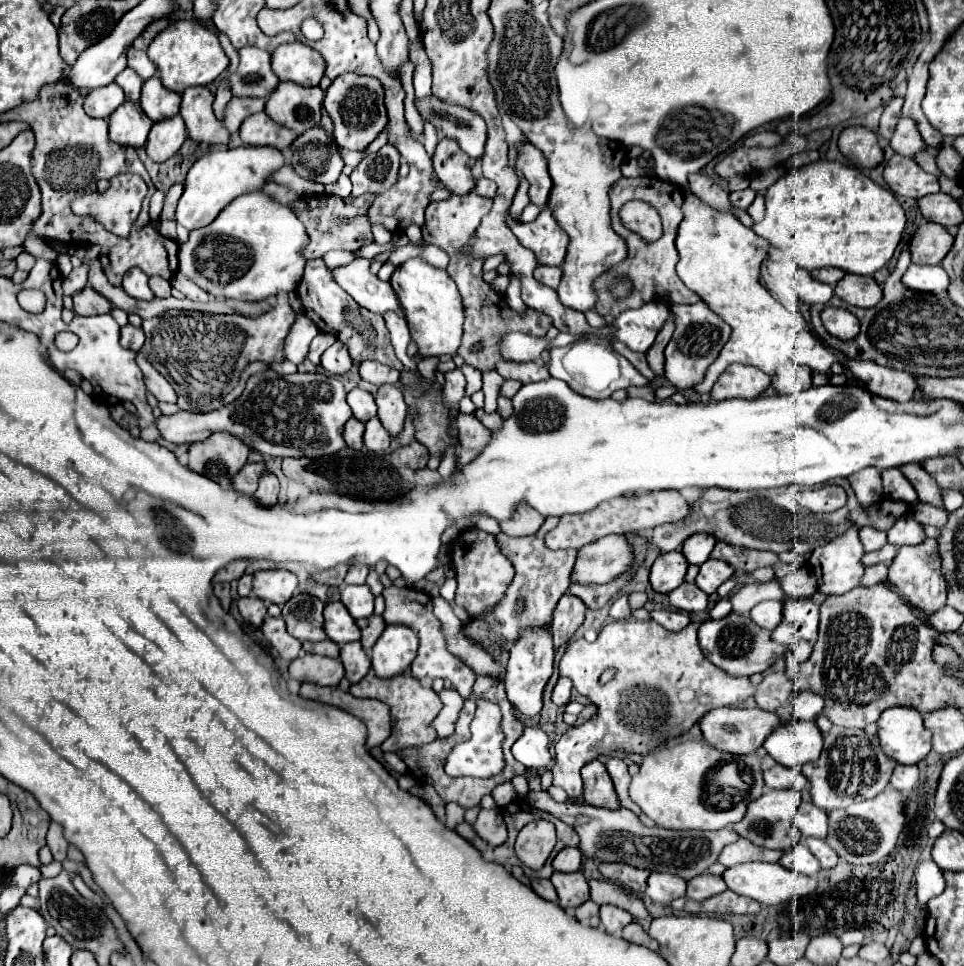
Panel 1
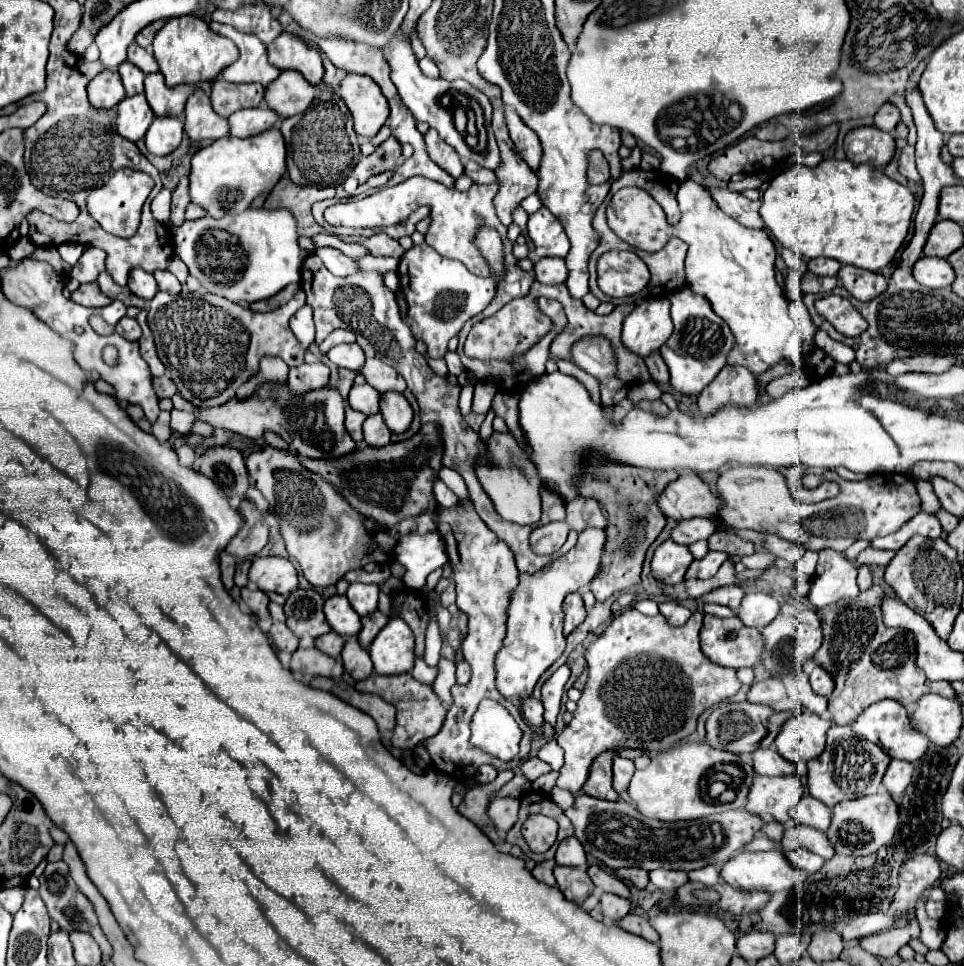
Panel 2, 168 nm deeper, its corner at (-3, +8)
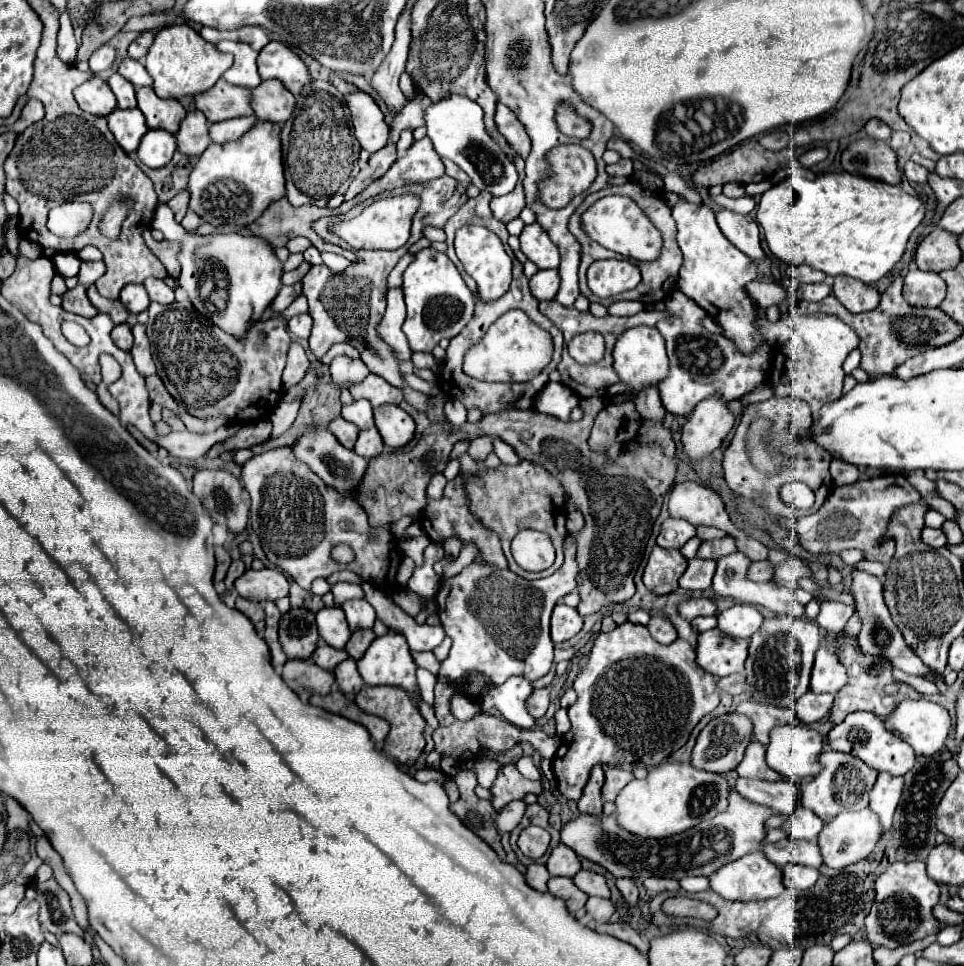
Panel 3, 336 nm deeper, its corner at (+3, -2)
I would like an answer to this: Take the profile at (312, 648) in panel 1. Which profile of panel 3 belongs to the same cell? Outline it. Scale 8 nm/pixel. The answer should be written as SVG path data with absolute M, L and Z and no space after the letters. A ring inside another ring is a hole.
M320 643L318 649L312 653L312 661L316 665L320 665L322 669L328 669L328 671L332 671L344 659L348 659L348 653L344 649L334 649L334 647L326 645L326 643Z

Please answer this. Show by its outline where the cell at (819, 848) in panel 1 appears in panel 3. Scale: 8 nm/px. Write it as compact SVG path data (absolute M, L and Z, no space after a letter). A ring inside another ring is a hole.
M786 837L778 843L766 845L764 853L776 867L784 867L786 863L800 863L808 867L822 865L822 855L820 855L816 841L802 841L802 839Z

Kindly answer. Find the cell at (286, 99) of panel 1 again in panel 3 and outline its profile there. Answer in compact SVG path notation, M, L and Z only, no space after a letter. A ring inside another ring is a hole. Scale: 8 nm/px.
M278 79L262 81L262 85L252 89L252 109L262 121L286 123L294 115L294 107L294 95Z

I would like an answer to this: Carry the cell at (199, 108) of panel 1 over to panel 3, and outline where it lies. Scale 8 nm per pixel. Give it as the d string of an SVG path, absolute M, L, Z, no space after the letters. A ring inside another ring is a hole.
M198 109L188 111L188 115L184 117L184 121L180 123L180 131L176 133L176 141L178 141L178 149L190 157L200 157L206 147L212 143L210 135L208 135L208 127L210 123L206 121L204 113Z

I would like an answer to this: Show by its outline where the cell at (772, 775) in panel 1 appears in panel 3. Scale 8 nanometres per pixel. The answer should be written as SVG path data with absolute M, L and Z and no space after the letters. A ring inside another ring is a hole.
M752 741L746 749L746 755L742 759L742 763L738 765L738 775L740 777L748 777L748 779L762 779L762 781L780 781L782 775L772 771L766 761L764 761L764 751L766 747L760 745L758 741Z

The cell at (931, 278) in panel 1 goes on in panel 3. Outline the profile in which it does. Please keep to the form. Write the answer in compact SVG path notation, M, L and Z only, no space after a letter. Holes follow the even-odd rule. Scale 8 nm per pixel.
M908 271L904 279L904 299L914 307L938 307L946 297L946 283L934 271Z

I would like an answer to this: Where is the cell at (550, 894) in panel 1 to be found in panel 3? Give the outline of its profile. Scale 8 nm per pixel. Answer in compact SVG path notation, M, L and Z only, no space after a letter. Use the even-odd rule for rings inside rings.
M530 865L528 873L526 873L526 883L532 889L536 889L536 891L546 893L546 881L548 881L548 877L550 877L550 873L548 873L548 869L544 865Z

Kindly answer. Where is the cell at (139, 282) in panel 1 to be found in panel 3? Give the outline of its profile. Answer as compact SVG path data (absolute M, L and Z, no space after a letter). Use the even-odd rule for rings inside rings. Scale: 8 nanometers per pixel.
M128 283L122 291L120 291L120 301L126 305L126 309L134 315L138 315L140 311L146 311L150 305L148 293L144 289L144 285L136 285L136 283Z

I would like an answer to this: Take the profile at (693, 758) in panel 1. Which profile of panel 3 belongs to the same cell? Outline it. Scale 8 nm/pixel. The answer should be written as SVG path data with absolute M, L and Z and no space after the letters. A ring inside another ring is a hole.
M662 763L650 769L646 779L630 781L616 799L616 817L624 829L642 837L670 837L700 821L706 821L728 807L730 783L720 773L696 769L692 763Z

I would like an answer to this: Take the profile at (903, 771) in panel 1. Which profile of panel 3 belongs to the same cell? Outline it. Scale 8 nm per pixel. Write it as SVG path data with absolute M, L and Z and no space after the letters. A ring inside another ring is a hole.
M880 773L876 779L876 785L870 791L870 809L874 813L878 813L884 833L888 833L892 827L892 815L898 807L902 787L904 787L902 777L896 777L890 773Z

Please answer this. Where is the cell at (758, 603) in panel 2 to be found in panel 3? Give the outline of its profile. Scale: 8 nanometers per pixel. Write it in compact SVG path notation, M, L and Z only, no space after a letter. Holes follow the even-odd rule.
M734 605L726 611L718 613L718 629L730 637L748 639L754 635L764 623L762 613L750 605Z

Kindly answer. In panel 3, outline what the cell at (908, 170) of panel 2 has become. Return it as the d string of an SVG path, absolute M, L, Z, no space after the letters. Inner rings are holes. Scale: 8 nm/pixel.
M908 161L908 163L904 165L904 177L906 177L910 183L924 185L924 183L926 183L926 177L928 177L928 171L926 171L922 165L916 165L914 161Z

